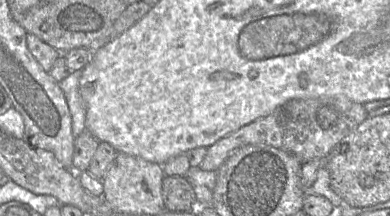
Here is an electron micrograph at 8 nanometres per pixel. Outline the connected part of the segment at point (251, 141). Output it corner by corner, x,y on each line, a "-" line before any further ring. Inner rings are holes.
345,97
292,99
269,115
241,127
208,147
199,167
204,171
217,171
232,152
246,145
272,146
294,155
302,164
326,158
366,118
368,113
364,105

